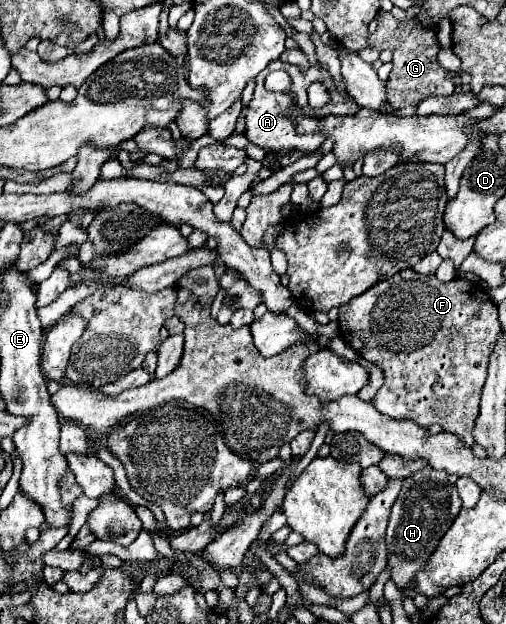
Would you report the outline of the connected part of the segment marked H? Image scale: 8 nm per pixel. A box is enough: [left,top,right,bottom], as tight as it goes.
[386,466,462,588]

